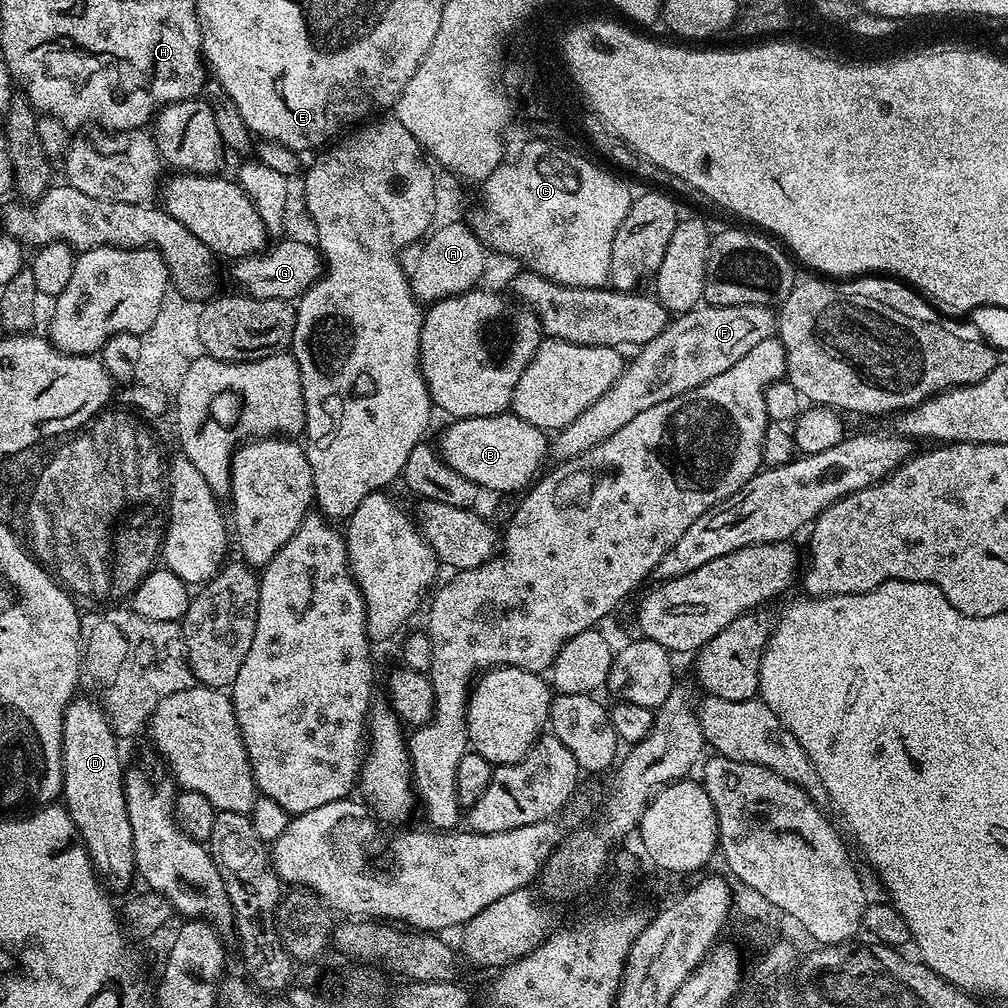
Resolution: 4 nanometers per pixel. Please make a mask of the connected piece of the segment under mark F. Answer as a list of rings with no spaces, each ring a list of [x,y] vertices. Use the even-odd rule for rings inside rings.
[[[702,304],[681,313],[662,334],[639,345],[637,352],[640,353],[627,361],[624,373],[610,390],[606,390],[606,394],[602,394],[602,398],[598,398],[598,402],[586,406],[574,422],[551,437],[551,459],[563,462],[586,454],[586,450],[610,438],[614,430],[622,430],[622,426],[626,426],[630,418],[642,414],[642,410],[678,398],[678,394],[686,394],[686,390],[694,390],[694,386],[702,386],[702,382],[710,382],[710,378],[730,370],[738,358],[743,358],[749,350],[754,350],[754,346],[775,335],[777,328],[777,313],[769,305],[718,307]]]

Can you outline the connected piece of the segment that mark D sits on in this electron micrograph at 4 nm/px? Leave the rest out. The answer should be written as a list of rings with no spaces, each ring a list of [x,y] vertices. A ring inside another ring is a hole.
[[[95,699],[68,701],[68,709],[62,722],[62,766],[64,767],[63,807],[68,809],[84,848],[103,883],[109,889],[124,888],[137,875],[134,862],[134,830],[130,830],[130,814],[126,810],[124,797],[124,769],[120,764],[118,737],[112,730],[112,723],[104,713],[103,707]]]

